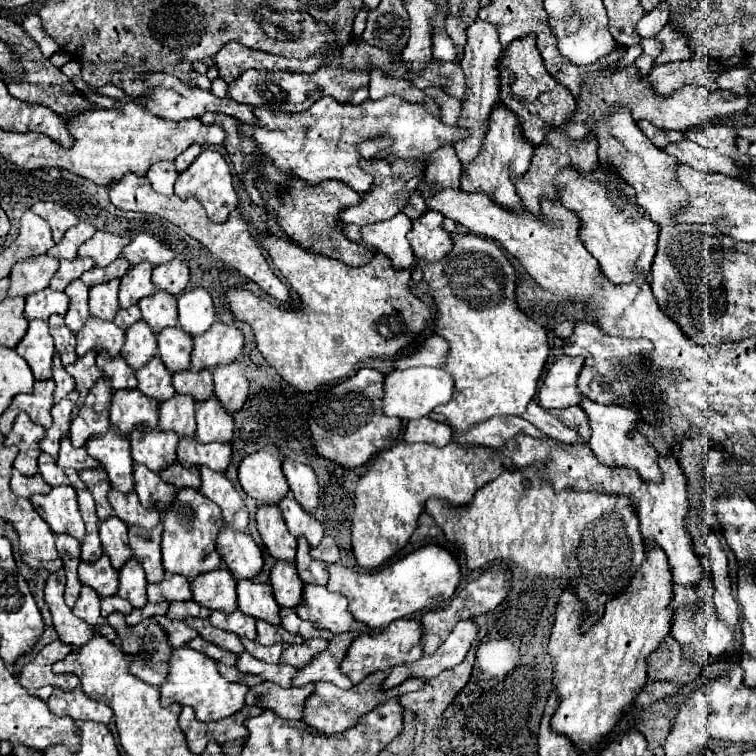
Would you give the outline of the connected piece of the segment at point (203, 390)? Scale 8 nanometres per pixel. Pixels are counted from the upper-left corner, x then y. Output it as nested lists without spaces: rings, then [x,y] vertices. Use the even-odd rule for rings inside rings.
[[[204,368],[200,372],[192,372],[192,370],[174,372],[172,380],[174,380],[176,392],[192,394],[198,402],[202,402],[214,394],[214,382],[212,382],[212,370],[210,368]]]

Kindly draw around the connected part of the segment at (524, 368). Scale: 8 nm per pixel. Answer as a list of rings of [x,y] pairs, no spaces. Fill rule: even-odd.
[[[452,234],[454,248],[440,262],[432,262],[424,268],[424,280],[428,282],[432,296],[436,300],[436,332],[444,336],[450,344],[450,352],[444,368],[452,372],[456,380],[456,390],[446,406],[436,408],[438,414],[446,418],[446,424],[458,434],[476,428],[476,424],[486,422],[496,416],[522,416],[528,404],[534,400],[538,390],[538,380],[542,376],[548,358],[548,336],[546,330],[532,318],[522,314],[516,306],[514,268],[506,254],[488,238],[476,234]]]

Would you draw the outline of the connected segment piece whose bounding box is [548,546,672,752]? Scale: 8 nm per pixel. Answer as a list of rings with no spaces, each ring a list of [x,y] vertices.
[[[646,548],[648,560],[640,566],[638,576],[632,578],[628,588],[606,604],[604,616],[592,626],[586,634],[580,632],[582,618],[586,614],[584,604],[574,596],[572,590],[564,590],[556,608],[556,622],[552,626],[548,656],[552,664],[552,684],[554,694],[558,698],[558,708],[550,720],[550,728],[562,736],[566,736],[578,750],[592,750],[606,734],[612,732],[622,712],[634,702],[642,686],[646,684],[646,656],[658,648],[658,644],[668,636],[672,624],[672,612],[668,604],[672,600],[672,574],[668,568],[668,560],[660,548]]]

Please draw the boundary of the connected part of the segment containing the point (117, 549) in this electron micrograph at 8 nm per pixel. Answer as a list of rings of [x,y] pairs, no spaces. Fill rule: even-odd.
[[[110,516],[108,520],[100,522],[98,532],[100,532],[104,554],[108,554],[112,566],[120,570],[124,562],[132,558],[132,550],[128,546],[128,526],[118,516]]]

